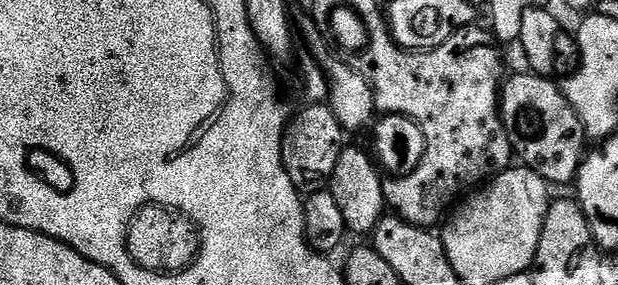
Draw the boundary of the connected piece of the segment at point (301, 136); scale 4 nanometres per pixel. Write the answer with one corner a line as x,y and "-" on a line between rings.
312,103
289,120
284,130
282,157
290,181
303,196
317,193
331,184
338,156
345,146
345,130
326,103

